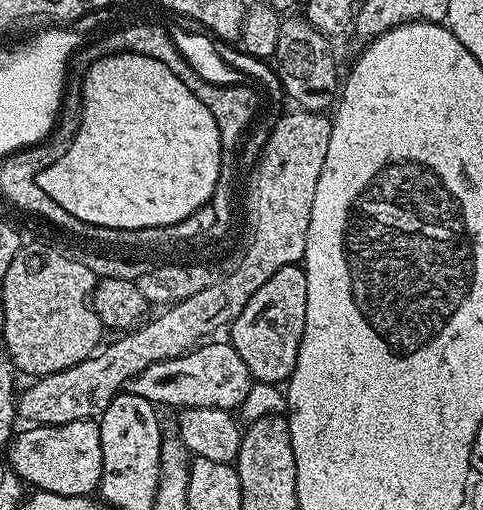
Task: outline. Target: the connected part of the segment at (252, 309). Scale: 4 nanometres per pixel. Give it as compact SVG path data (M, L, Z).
M289 264L284 266L284 270L276 270L276 274L272 274L272 278L268 278L268 282L264 282L256 294L252 294L248 306L240 310L230 325L229 343L234 345L236 354L244 358L244 364L257 383L278 386L289 381L300 354L300 338L304 334L307 306L306 269L298 264Z

